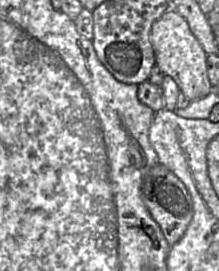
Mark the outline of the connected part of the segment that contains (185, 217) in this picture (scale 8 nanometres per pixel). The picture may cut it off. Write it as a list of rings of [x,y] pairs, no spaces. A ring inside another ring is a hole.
[[[159,163],[150,168],[143,177],[142,199],[171,247],[184,235],[194,215],[193,202],[188,189],[171,170]]]

